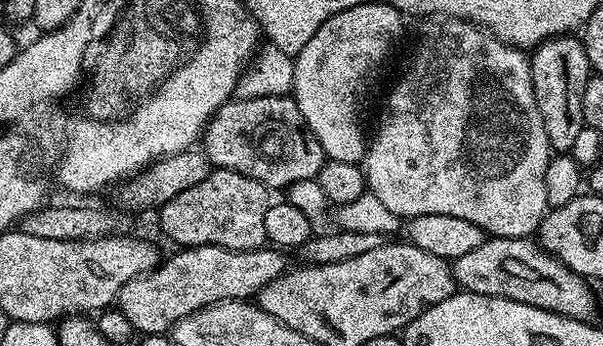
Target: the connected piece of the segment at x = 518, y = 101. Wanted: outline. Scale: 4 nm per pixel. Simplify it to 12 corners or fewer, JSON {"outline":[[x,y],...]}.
{"outline":[[445,19],[362,167],[396,216],[532,238],[529,57]]}

